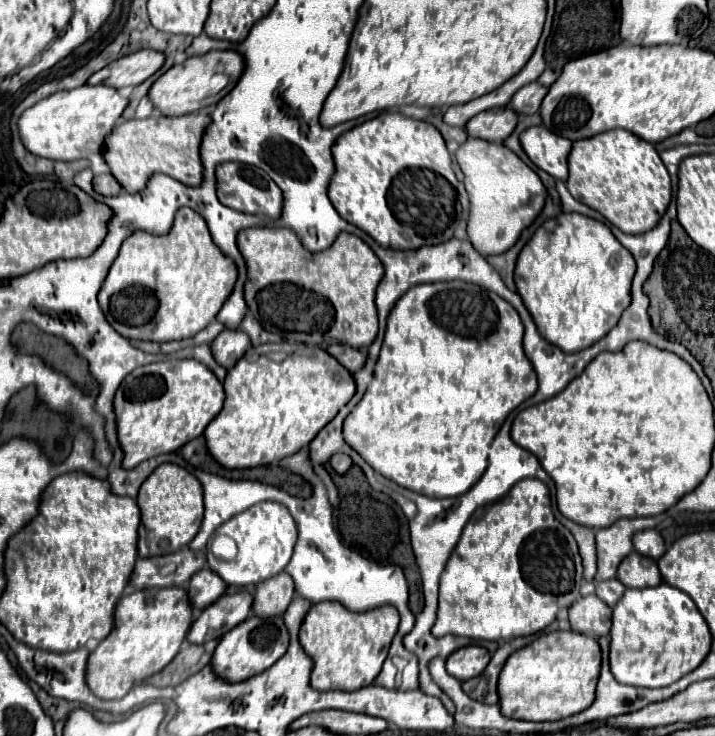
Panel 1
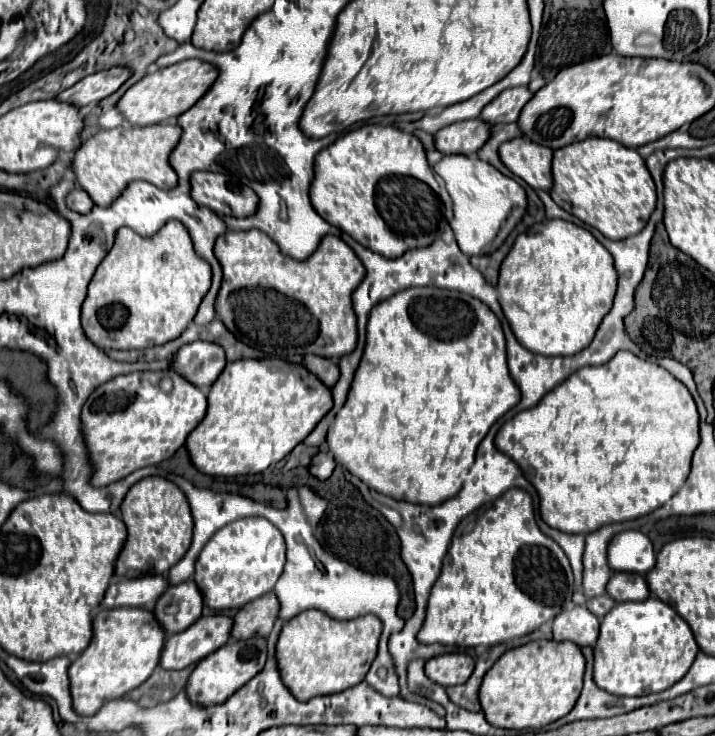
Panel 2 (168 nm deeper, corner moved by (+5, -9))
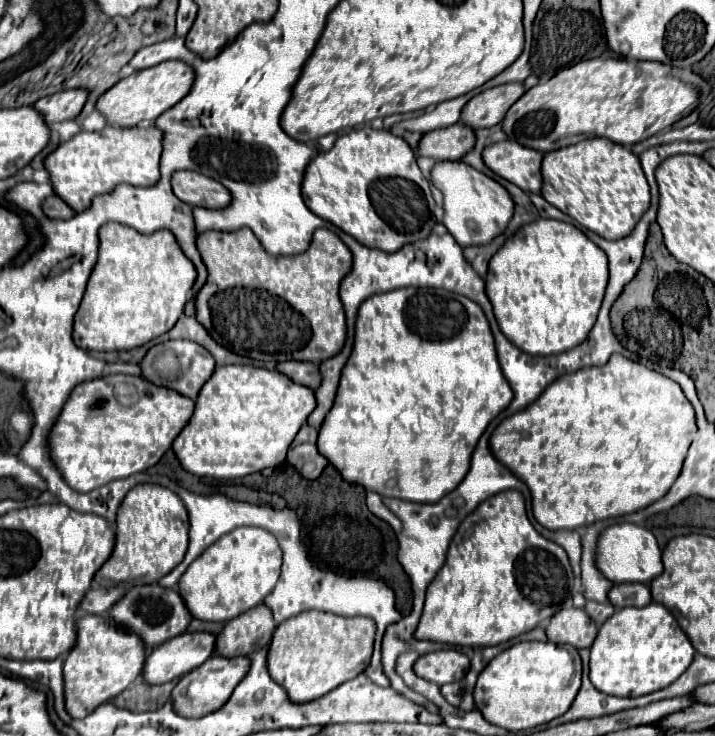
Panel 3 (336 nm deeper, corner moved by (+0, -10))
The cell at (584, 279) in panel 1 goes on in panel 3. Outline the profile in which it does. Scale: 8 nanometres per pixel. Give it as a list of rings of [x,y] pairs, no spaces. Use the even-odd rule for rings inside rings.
[[[533,220],[521,226],[491,256],[485,290],[501,332],[527,354],[551,356],[579,344],[605,296],[607,256],[573,224],[559,220]]]

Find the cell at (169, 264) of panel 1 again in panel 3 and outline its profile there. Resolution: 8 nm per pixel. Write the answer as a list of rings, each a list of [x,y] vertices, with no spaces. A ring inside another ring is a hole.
[[[107,222],[99,228],[99,256],[91,270],[85,296],[75,314],[73,342],[83,350],[131,350],[159,338],[183,314],[195,268],[167,230],[141,234],[125,224]]]

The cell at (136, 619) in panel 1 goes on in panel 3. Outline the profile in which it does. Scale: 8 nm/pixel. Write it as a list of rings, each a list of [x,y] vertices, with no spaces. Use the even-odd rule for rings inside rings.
[[[81,616],[77,620],[75,646],[69,650],[63,664],[65,680],[65,710],[71,718],[83,718],[99,704],[115,698],[137,676],[141,676],[145,662],[145,648],[139,636],[119,630],[107,616]]]

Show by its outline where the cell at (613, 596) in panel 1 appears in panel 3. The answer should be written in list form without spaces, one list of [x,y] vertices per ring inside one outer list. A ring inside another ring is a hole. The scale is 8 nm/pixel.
[[[587,602],[585,604],[585,612],[591,616],[591,620],[597,624],[597,626],[601,626],[613,612],[615,612],[615,608],[611,606],[611,604],[599,604],[599,602]]]

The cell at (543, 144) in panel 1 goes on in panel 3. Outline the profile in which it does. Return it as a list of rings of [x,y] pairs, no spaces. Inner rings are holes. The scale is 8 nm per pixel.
[[[509,140],[491,144],[483,150],[483,162],[487,164],[487,168],[491,168],[497,176],[513,182],[525,192],[541,190],[541,160],[541,152],[531,152],[529,148],[523,148],[521,144]]]

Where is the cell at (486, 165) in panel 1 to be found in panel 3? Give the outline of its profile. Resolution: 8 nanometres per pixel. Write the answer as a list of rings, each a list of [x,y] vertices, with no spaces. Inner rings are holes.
[[[461,160],[437,162],[431,170],[431,184],[437,186],[443,194],[443,224],[461,246],[491,242],[507,228],[507,222],[513,216],[511,194],[493,178],[467,166]]]

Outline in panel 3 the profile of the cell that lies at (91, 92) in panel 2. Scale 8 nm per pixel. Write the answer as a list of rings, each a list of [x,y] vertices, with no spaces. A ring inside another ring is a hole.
[[[63,90],[63,92],[51,94],[51,96],[39,98],[33,104],[33,108],[37,108],[37,112],[41,112],[41,116],[47,124],[53,124],[53,122],[63,122],[63,120],[77,118],[85,100],[87,100],[87,92]]]

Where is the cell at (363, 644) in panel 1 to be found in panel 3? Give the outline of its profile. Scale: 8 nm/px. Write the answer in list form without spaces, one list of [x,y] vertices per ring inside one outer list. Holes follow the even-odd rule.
[[[301,612],[275,628],[267,652],[267,670],[285,688],[291,702],[315,700],[339,684],[359,676],[373,654],[375,622],[371,618],[345,618],[331,612]]]

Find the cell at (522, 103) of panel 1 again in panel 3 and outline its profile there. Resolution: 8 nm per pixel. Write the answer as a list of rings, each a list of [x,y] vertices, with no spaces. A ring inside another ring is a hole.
[[[501,84],[473,96],[461,110],[459,122],[469,128],[489,128],[503,120],[503,112],[525,92],[523,84]]]

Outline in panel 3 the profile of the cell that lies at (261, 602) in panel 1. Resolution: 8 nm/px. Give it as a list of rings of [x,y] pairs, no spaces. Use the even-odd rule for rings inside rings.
[[[259,604],[235,620],[229,620],[215,638],[215,654],[223,658],[249,656],[251,652],[269,644],[275,630],[273,614]]]

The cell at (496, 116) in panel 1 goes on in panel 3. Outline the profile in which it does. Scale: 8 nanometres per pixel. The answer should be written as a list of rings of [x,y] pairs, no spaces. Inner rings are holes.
[[[457,122],[449,128],[423,134],[417,146],[417,154],[433,160],[459,160],[473,148],[473,144],[475,144],[473,130]]]

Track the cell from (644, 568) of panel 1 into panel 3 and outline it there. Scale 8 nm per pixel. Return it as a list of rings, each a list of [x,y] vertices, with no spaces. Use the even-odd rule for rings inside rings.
[[[613,584],[613,588],[609,590],[609,604],[613,604],[615,608],[643,608],[649,602],[651,594],[645,584]]]

